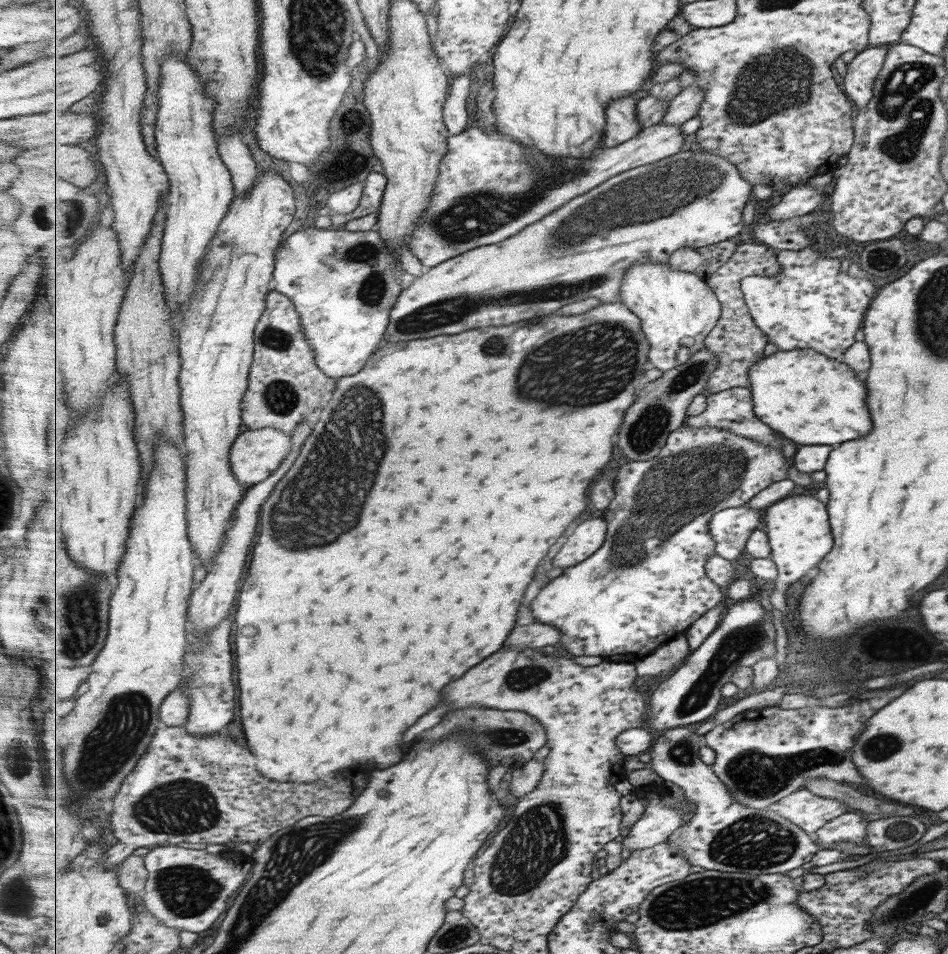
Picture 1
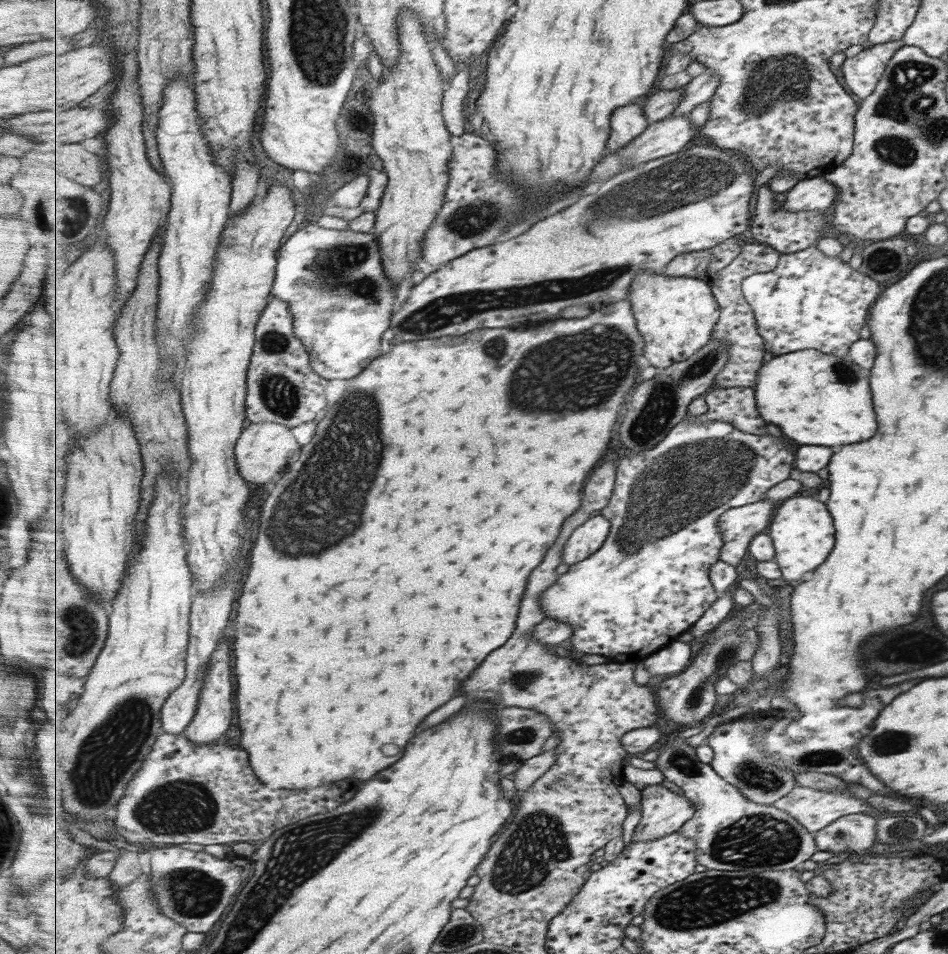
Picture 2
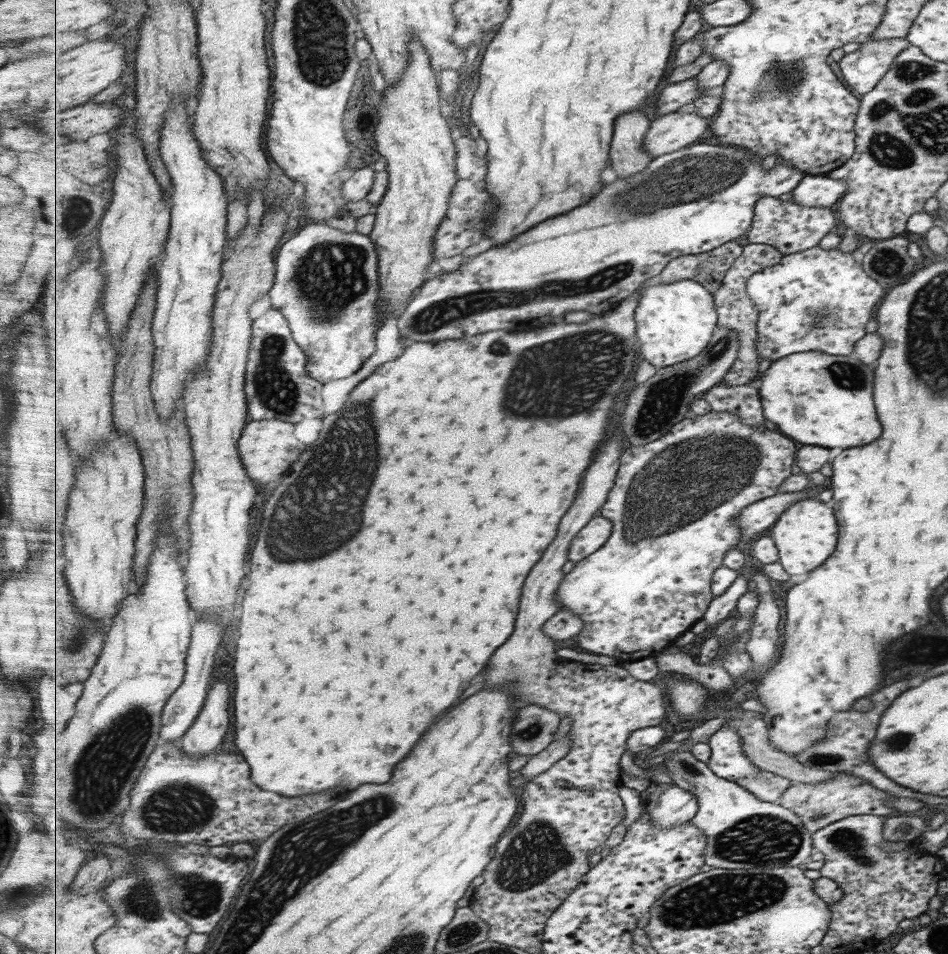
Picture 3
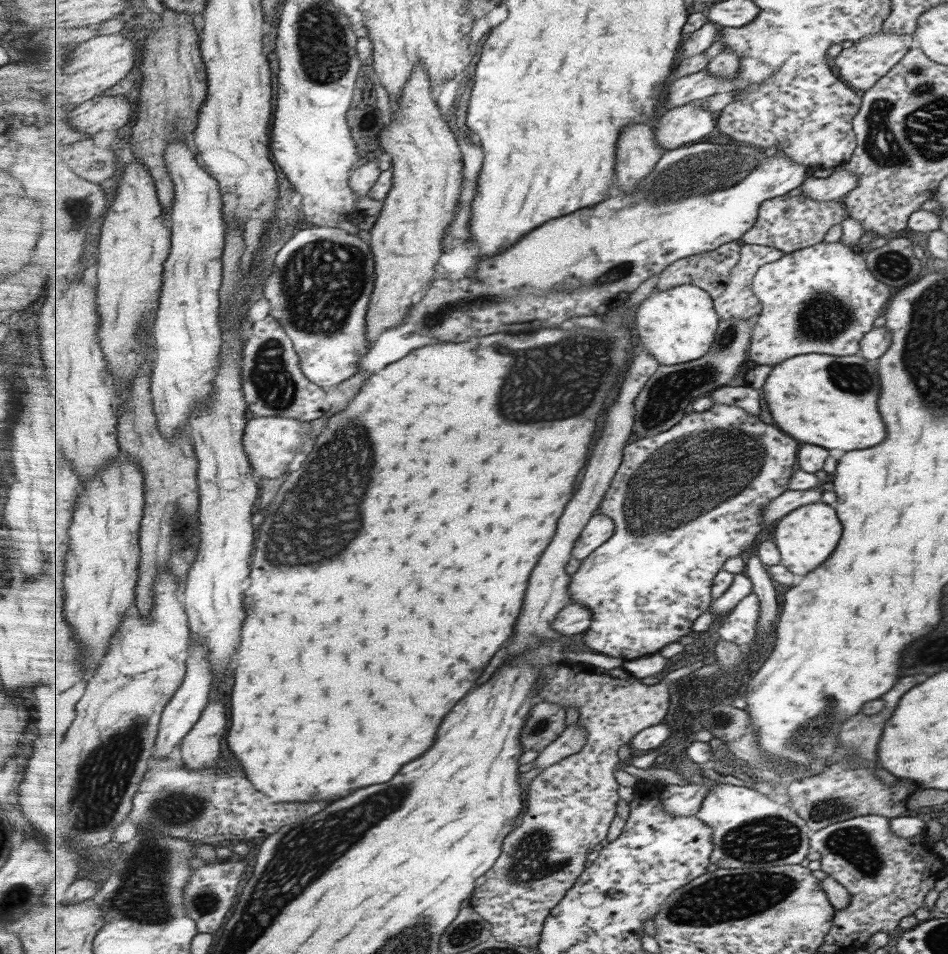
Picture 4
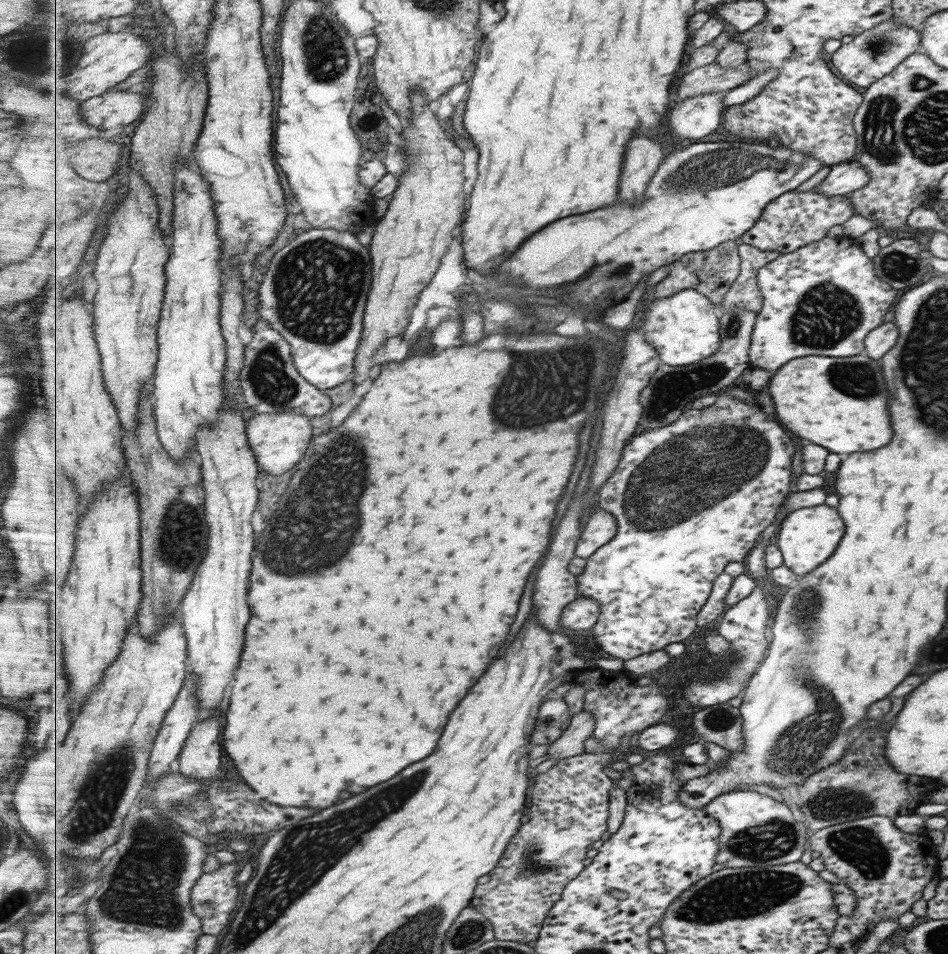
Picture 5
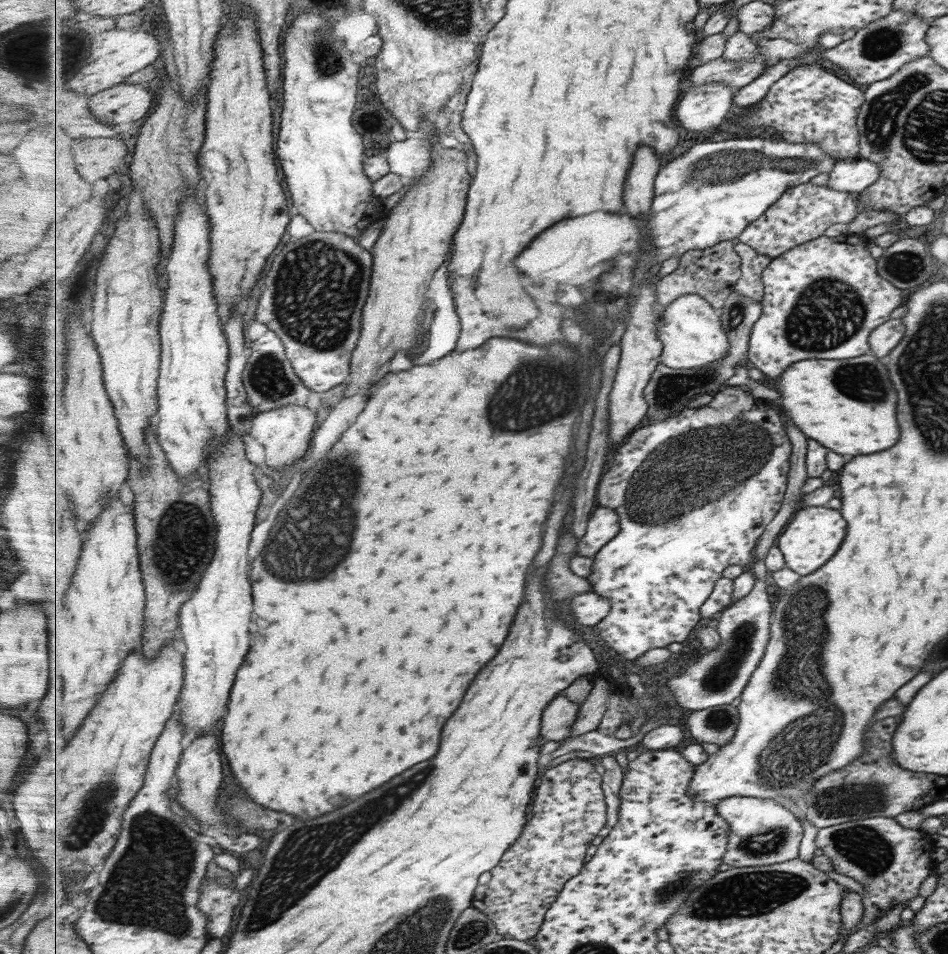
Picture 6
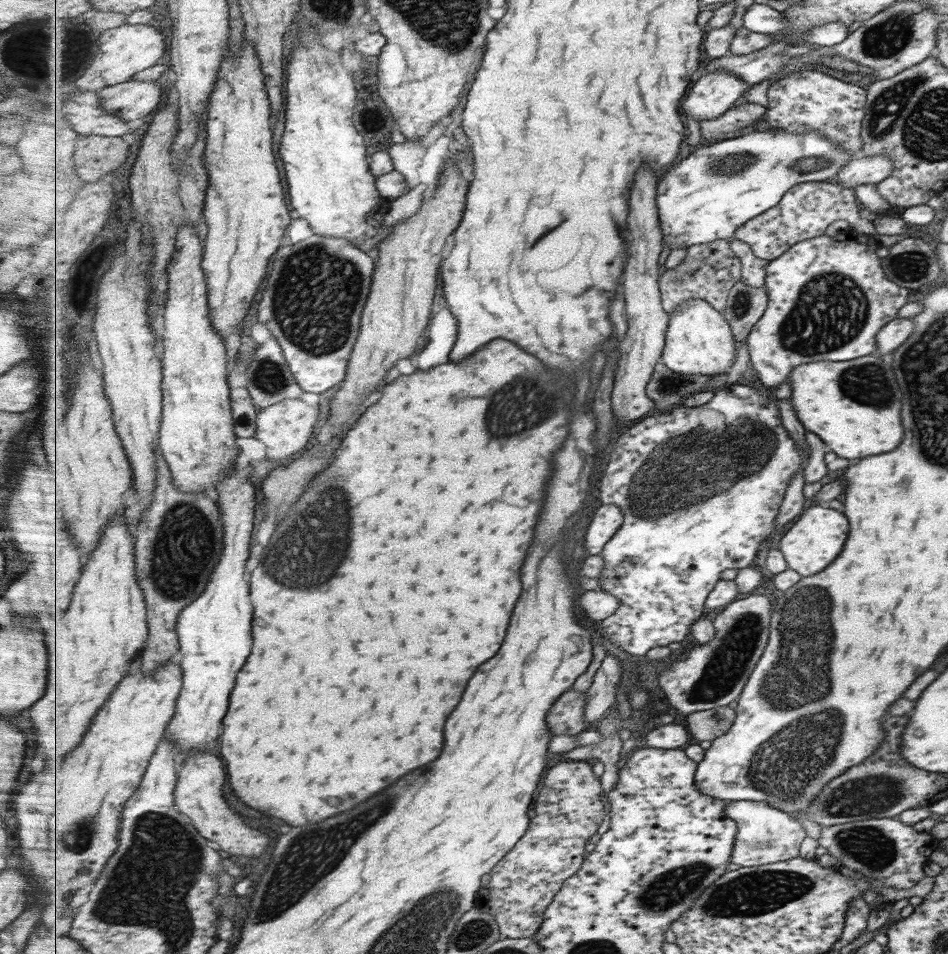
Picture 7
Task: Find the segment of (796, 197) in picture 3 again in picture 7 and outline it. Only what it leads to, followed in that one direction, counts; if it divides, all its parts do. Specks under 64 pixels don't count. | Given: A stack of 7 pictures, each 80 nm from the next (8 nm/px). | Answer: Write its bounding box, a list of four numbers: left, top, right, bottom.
[835,154,892,188]

